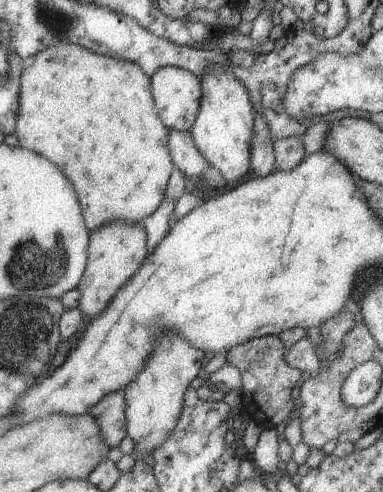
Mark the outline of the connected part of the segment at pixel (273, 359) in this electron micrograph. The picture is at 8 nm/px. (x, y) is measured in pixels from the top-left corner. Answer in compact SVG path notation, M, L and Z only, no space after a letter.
M277 334L258 337L233 346L227 352L227 364L237 367L242 375L242 407L248 419L264 427L277 427L298 407L293 399L293 387L303 374L290 366L284 358L287 348Z

